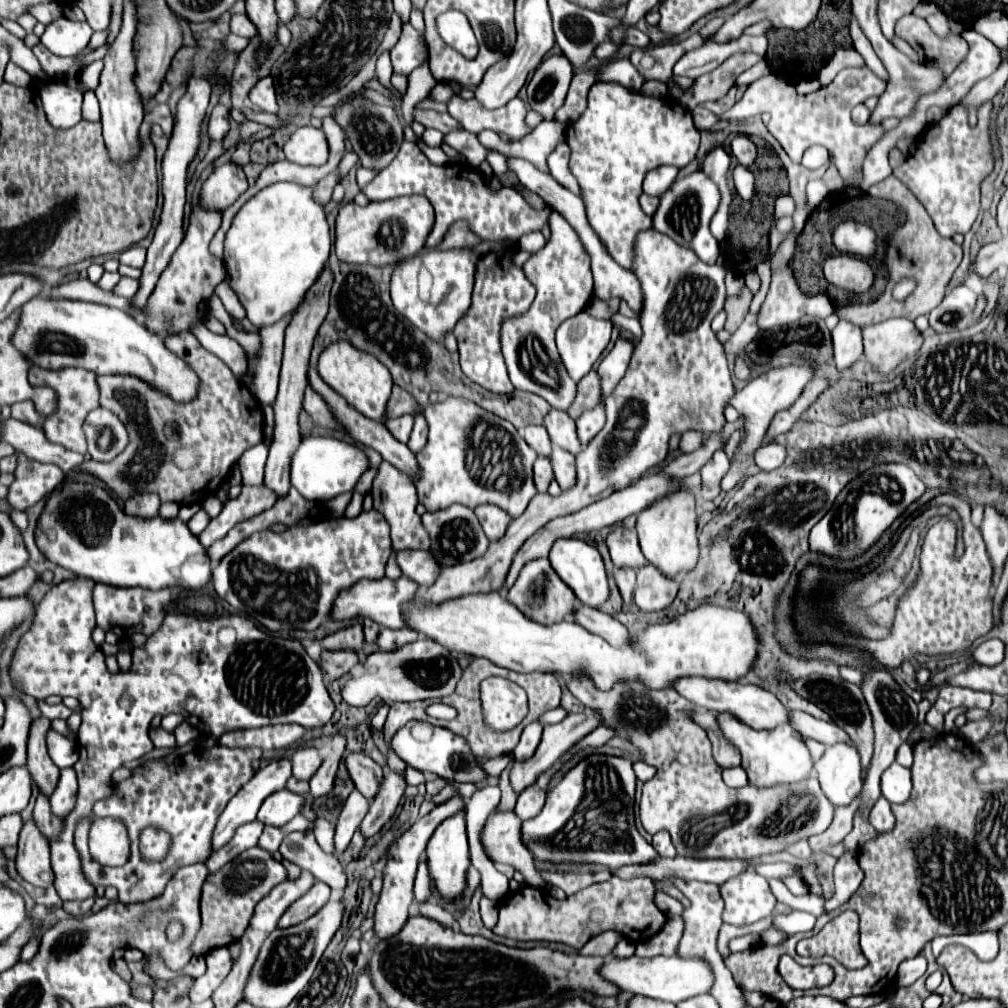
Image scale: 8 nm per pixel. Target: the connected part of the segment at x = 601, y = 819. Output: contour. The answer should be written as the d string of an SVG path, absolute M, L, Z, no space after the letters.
M592 754L580 764L576 764L550 792L542 812L522 824L522 842L530 852L540 860L550 862L594 862L606 866L610 872L626 864L646 864L652 858L658 858L652 844L648 844L634 824L634 794L636 794L636 776L632 762L626 758Z

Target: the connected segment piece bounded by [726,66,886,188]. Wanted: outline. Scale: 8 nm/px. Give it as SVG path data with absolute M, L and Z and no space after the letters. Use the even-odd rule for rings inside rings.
M844 68L838 72L838 76L822 86L820 90L798 96L794 86L790 86L784 78L760 78L748 86L742 100L732 106L732 110L726 112L726 118L748 118L752 110L756 112L770 112L772 114L772 134L782 144L786 154L792 158L792 162L800 162L806 148L820 144L832 150L832 158L836 168L840 170L842 178L858 176L856 188L860 188L860 180L863 179L862 160L870 146L878 140L880 134L858 134L858 126L852 124L848 104L860 104L868 96L880 96L886 90L886 82L880 80L870 68Z

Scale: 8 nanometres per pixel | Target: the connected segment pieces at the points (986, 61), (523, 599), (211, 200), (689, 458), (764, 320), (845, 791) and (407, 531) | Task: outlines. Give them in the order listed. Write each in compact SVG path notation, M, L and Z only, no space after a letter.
M972 28L964 30L962 38L970 46L966 60L946 78L946 82L938 90L932 92L936 100L934 106L944 108L944 110L958 104L962 96L966 96L978 80L990 76L1000 64L1000 52L988 38L984 38Z
M548 558L542 560L532 560L530 564L526 564L514 584L514 588L510 588L508 596L506 596L528 620L538 622L538 624L558 624L562 620L570 620L574 616L574 604L576 604L576 596L574 592L562 584L562 578L554 572L554 568L550 566Z
M226 162L220 168L216 168L204 182L200 192L200 202L204 208L222 212L230 204L234 204L236 198L246 190L248 182L242 168L234 162Z
M740 416L736 422L726 424L724 430L718 432L716 436L710 436L710 440L708 440L704 446L700 446L698 450L690 452L690 454L682 454L680 458L676 458L676 460L664 470L664 474L666 474L666 476L686 478L686 476L690 476L690 474L700 472L700 468L712 458L712 454L714 454L716 450L724 448L724 444L728 442L730 434L736 432L736 430L744 430L744 418L742 418L742 416Z
M784 264L782 268L772 272L772 282L770 282L768 294L766 294L766 298L764 298L764 302L758 310L758 320L756 322L758 322L759 330L763 331L763 329L771 329L771 326L779 326L780 328L796 327L798 326L798 320L806 314L818 316L824 320L833 313L834 305L829 298L826 298L824 294L816 294L816 296L804 294L800 290L790 266Z
M846 742L828 746L818 760L816 770L826 798L836 806L850 804L862 790L860 756L856 748Z
M382 462L378 476L374 478L372 484L372 498L374 498L374 508L382 512L392 528L392 548L394 550L428 550L430 548L430 534L422 524L422 518L416 514L416 500L412 498L412 492L416 492L414 482L394 468L390 462Z

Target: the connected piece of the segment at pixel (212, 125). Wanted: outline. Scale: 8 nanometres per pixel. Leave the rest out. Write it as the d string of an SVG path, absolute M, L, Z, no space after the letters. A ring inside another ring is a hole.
M218 104L208 120L208 136L210 140L222 140L228 134L228 130L230 130L230 114L222 104Z

